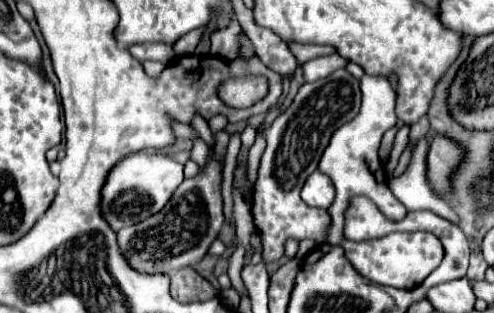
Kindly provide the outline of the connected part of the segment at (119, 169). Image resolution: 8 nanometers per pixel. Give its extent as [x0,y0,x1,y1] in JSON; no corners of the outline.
[102,151,182,231]

